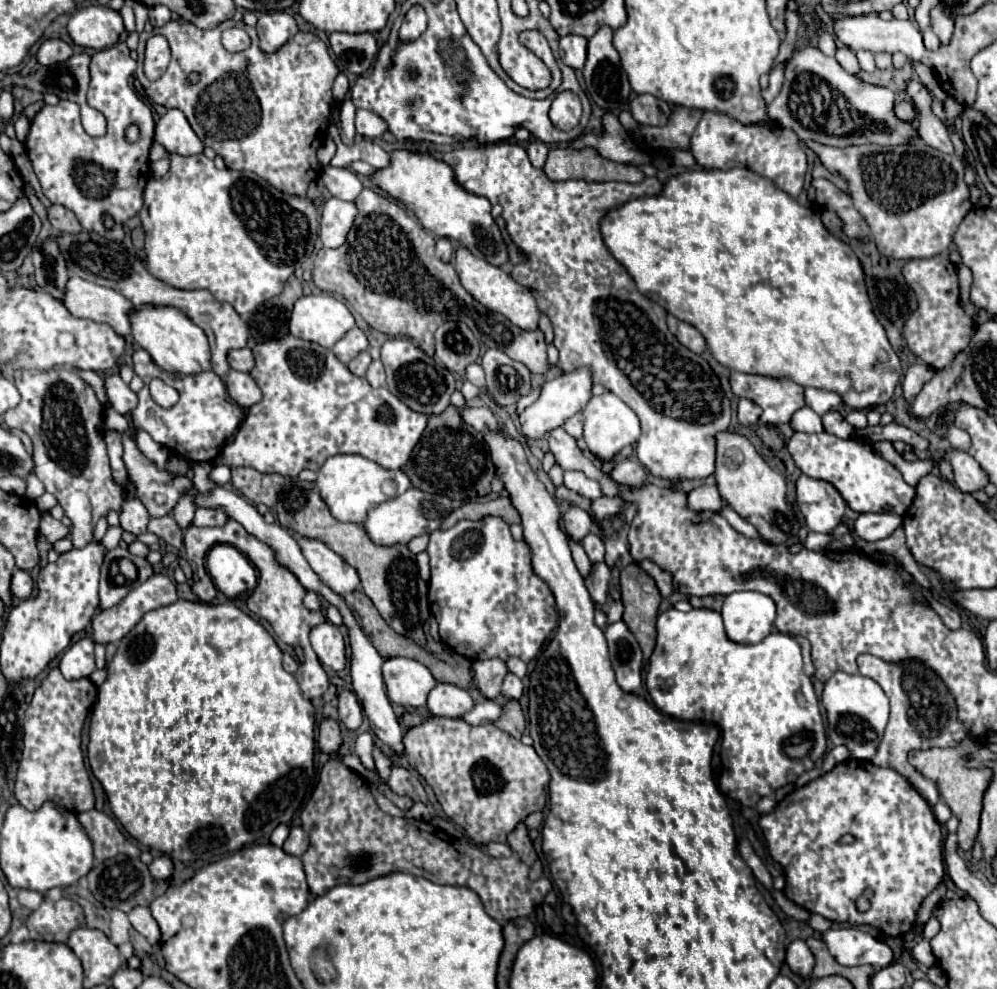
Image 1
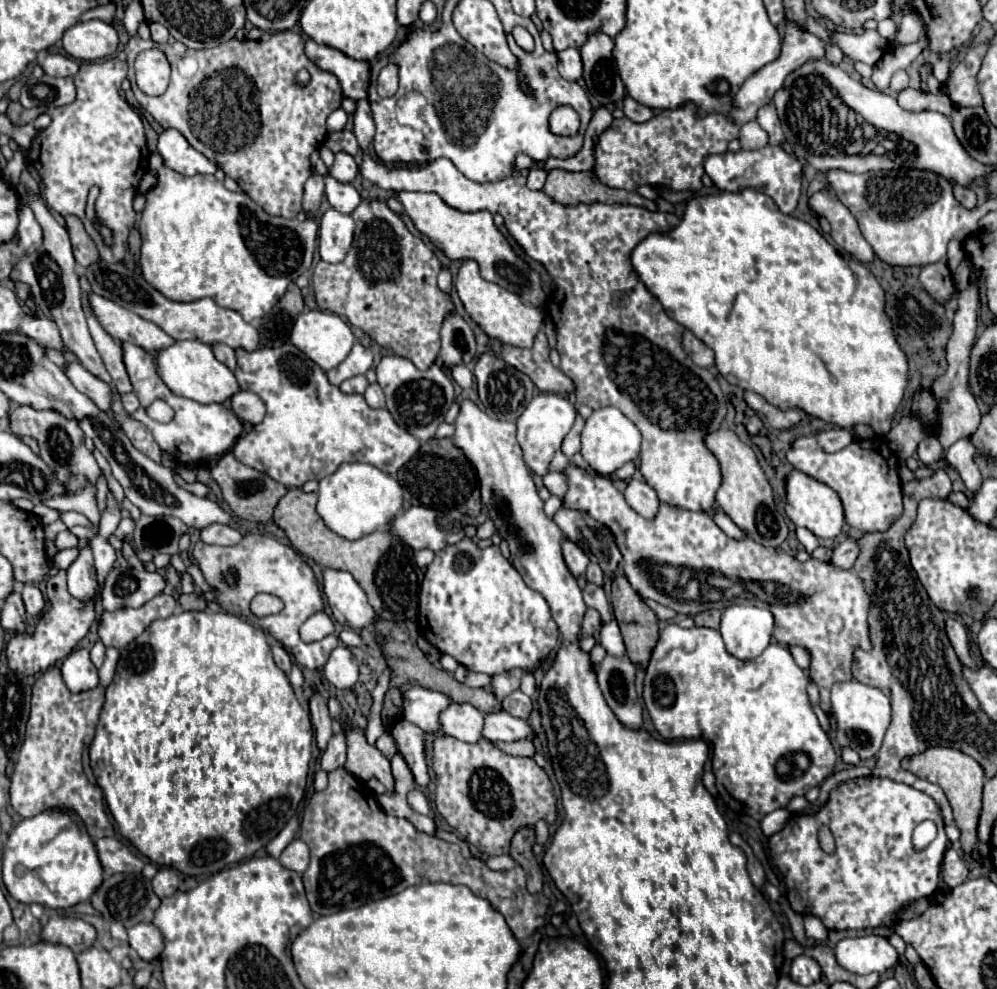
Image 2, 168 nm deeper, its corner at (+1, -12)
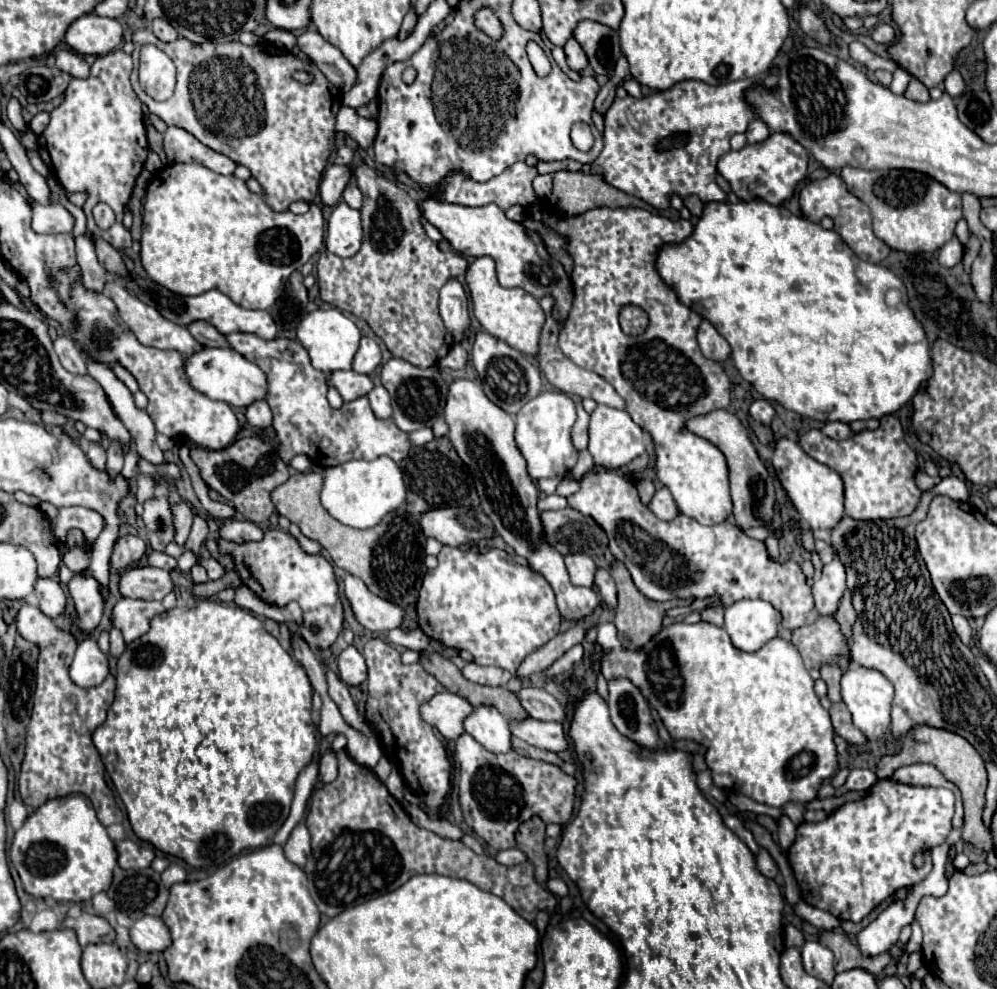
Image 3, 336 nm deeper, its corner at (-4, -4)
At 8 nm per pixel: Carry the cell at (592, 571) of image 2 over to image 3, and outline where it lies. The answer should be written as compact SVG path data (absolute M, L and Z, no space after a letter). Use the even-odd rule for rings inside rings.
M597 569L595 573L595 585L603 597L603 603L607 603L609 607L615 607L617 603L617 591L615 591L615 583L613 583L613 577L609 571L605 569Z

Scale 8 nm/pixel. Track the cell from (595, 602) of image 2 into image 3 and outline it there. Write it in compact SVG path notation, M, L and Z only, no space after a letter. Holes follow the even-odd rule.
M699 621L699 623L671 623L669 627L663 627L645 647L643 651L629 651L625 647L621 647L619 639L617 639L617 627L613 623L599 623L597 625L597 643L601 645L601 649L605 651L605 657L603 657L603 675L605 679L613 679L613 677L627 677L631 679L639 689L641 693L649 699L649 703L657 709L663 725L667 727L669 735L673 739L693 739L701 745L707 747L707 753L705 753L705 761L709 765L709 769L713 771L713 783L717 787L723 787L723 789L731 789L735 793L743 793L751 799L755 799L757 803L765 803L765 805L771 805L771 807L783 807L787 805L789 801L791 803L807 803L811 799L817 797L817 791L821 787L821 783L825 779L829 779L835 771L837 771L837 749L835 749L835 743L833 743L833 725L831 725L831 717L829 713L821 707L815 691L813 691L813 679L809 675L809 671L805 669L803 661L801 661L801 655L799 651L793 647L793 643L781 639L781 637L775 637L771 639L765 647L761 647L759 651L755 653L745 653L737 647L733 647L727 631L723 627L717 627L713 623L707 623L707 621ZM667 643L671 647L671 661L675 663L675 667L667 667L665 665L665 651L667 651Z

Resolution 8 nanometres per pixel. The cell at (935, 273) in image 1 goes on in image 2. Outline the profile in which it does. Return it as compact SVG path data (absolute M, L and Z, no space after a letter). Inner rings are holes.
M940 261L940 263L932 263L932 265L922 267L920 283L940 303L946 303L952 297L952 293L954 293L952 273L950 273L946 261Z

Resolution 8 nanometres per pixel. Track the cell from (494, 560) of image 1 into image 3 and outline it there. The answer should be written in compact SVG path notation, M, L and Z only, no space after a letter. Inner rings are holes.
M445 545L439 551L437 559L439 565L427 571L417 601L419 627L427 637L437 639L447 647L469 651L475 663L479 665L495 665L515 675L525 655L529 655L531 651L535 651L537 647L545 645L549 639L559 635L561 615L557 611L551 585L529 567L515 563L505 549L491 547L485 553L475 553L475 551L461 551L457 547L451 549L449 545Z

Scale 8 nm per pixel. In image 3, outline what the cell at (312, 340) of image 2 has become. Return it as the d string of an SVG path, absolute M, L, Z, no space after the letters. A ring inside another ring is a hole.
M315 309L303 317L303 321L297 327L297 339L303 343L303 347L309 351L311 363L319 371L337 371L337 369L351 369L353 355L359 347L361 331L357 325L345 317L339 309Z

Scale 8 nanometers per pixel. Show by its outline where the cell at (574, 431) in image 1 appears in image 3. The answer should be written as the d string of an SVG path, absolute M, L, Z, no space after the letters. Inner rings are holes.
M577 403L577 421L571 429L575 449L585 449L587 447L587 427L589 427L589 413L583 409L581 403Z

